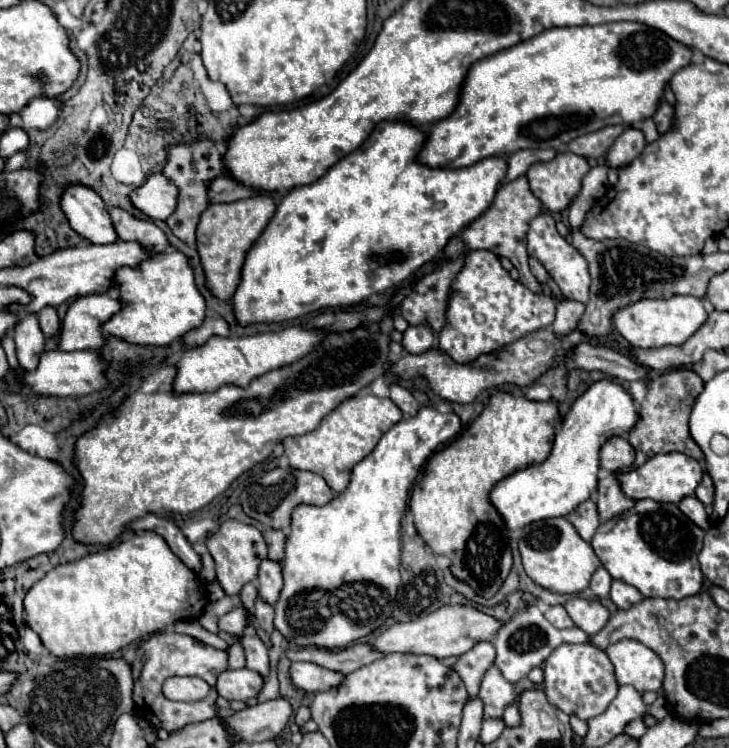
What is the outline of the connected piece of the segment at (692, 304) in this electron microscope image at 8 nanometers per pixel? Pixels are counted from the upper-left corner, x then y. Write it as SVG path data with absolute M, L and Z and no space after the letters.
M672 295L668 299L640 299L636 303L620 307L612 315L614 331L620 333L630 345L642 349L656 349L664 345L682 345L686 343L706 321L706 309L698 297Z

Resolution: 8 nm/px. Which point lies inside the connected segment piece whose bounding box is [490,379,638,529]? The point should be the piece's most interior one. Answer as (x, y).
(553, 488)

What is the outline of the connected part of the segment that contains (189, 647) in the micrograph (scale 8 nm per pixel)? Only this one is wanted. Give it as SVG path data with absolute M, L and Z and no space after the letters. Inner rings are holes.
M154 633L150 639L146 639L138 653L138 656L131 664L132 675L134 680L134 703L140 709L140 713L148 719L152 719L158 727L164 727L166 731L176 731L182 729L188 723L198 723L198 721L206 721L212 719L218 711L216 707L216 679L222 671L226 671L226 659L228 659L228 651L220 651L214 647L208 647L188 635L180 635L180 633ZM172 675L196 675L202 677L212 689L210 693L194 703L180 703L180 701L172 701L166 699L162 695L162 683L172 677Z

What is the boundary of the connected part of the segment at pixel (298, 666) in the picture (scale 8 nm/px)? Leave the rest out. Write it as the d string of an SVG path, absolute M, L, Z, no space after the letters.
M308 661L292 663L290 665L290 675L292 675L294 685L302 691L308 691L308 693L330 691L330 689L338 687L344 681L342 673L324 669L316 663L308 663Z

